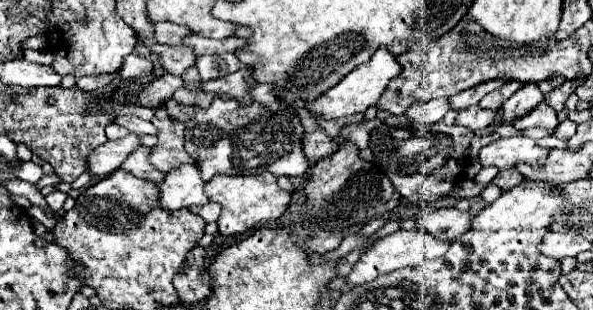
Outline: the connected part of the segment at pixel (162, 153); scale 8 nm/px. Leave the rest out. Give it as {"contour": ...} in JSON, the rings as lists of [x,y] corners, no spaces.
{"contour":[[[166,107],[156,109],[156,117],[152,123],[158,127],[158,145],[152,147],[152,165],[164,173],[178,169],[184,163],[196,165],[198,161],[188,155],[184,149],[184,125],[180,121],[174,121]]]}

